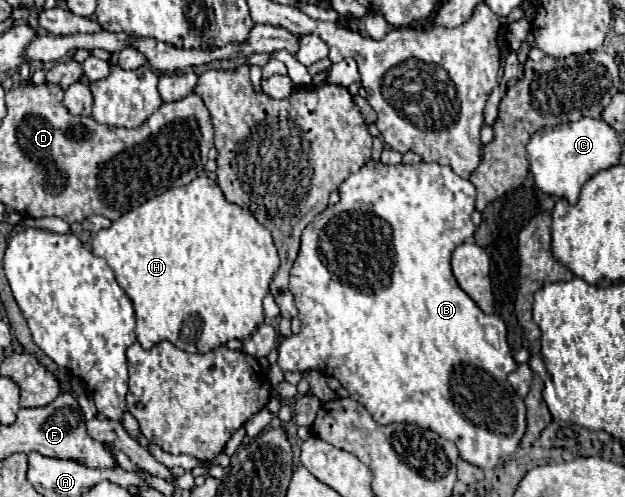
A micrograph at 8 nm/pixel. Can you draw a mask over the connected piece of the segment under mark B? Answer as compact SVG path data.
M370 160L356 174L350 174L348 180L344 180L340 186L340 202L336 206L328 206L322 214L318 214L302 234L300 254L290 270L290 292L294 294L294 302L298 308L300 334L288 336L280 344L278 366L284 374L296 370L300 372L318 370L324 376L328 376L330 372L350 392L350 398L360 402L378 424L404 422L404 424L418 424L420 428L430 428L432 432L438 432L438 436L454 442L462 460L482 470L488 470L488 468L498 468L508 456L512 456L518 450L520 440L526 434L526 406L524 400L520 400L520 396L508 384L508 374L514 372L518 364L512 358L510 346L506 342L504 320L498 314L484 314L474 304L474 300L458 286L450 270L450 256L454 248L466 242L476 230L470 220L470 214L474 212L474 198L476 198L476 188L470 184L470 180L462 180L448 166L440 166L436 162L432 164L418 162L412 166L404 164L384 166L382 162Z

